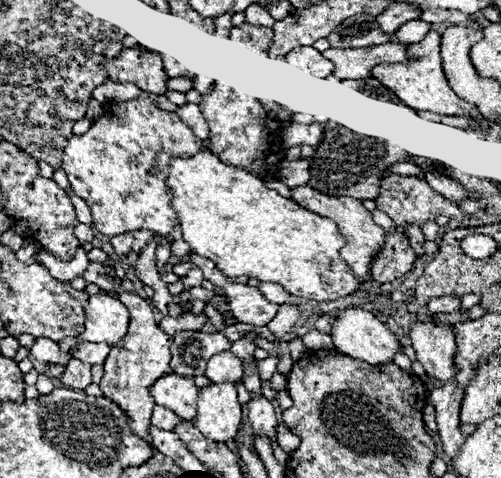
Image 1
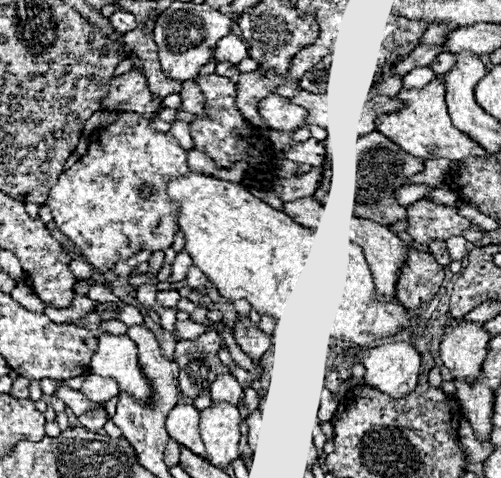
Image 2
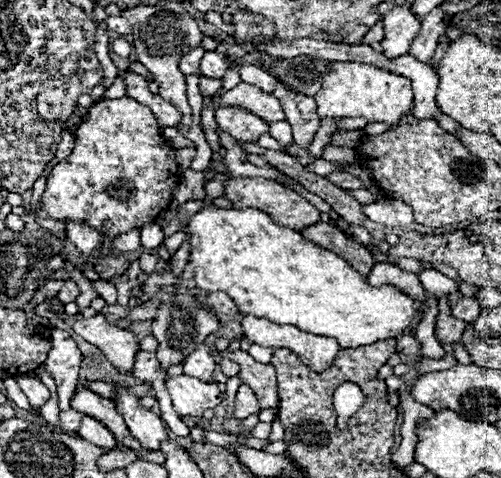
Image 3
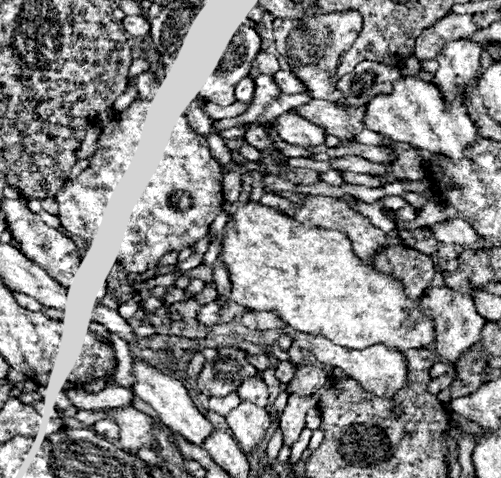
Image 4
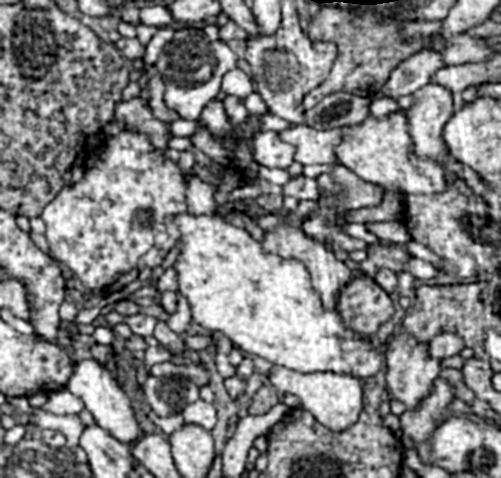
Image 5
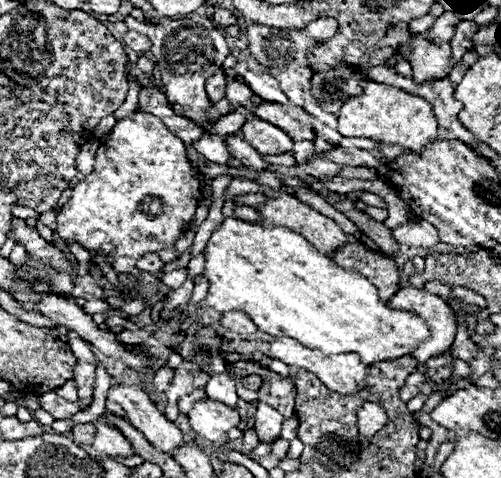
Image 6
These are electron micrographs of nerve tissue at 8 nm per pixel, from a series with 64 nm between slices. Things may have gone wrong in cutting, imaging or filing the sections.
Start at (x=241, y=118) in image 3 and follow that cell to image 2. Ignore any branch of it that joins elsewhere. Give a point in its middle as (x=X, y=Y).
(x=278, y=113)

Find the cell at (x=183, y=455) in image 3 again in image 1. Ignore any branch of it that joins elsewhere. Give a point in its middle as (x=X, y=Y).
(x=176, y=391)

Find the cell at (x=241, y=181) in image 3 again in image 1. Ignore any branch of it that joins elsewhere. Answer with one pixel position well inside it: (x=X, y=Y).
(x=363, y=237)

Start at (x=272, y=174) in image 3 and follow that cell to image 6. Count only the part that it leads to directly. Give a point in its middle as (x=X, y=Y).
(x=239, y=149)

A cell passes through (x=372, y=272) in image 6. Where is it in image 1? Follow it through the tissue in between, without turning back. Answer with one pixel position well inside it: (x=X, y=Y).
(x=395, y=259)

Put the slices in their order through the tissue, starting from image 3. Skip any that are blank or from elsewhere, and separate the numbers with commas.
3, 6, 4, 5, 2, 1

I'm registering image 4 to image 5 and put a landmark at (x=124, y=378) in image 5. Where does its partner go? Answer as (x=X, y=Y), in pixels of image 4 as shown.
(x=178, y=365)

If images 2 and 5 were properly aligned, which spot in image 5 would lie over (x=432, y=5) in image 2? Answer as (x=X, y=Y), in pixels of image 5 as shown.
(x=408, y=41)

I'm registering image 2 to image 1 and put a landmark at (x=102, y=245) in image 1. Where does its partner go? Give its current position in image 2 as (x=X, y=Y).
(x=99, y=278)

